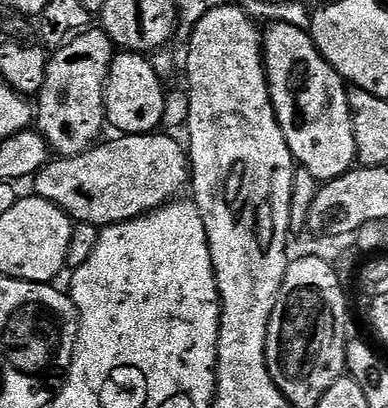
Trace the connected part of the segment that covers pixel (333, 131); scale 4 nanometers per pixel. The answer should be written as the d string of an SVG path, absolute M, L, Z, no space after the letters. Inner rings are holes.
M271 22L262 37L262 66L266 68L276 121L284 133L284 141L288 141L295 164L312 173L319 184L330 183L348 173L357 157L352 113L348 109L348 87L318 51L309 30Z

